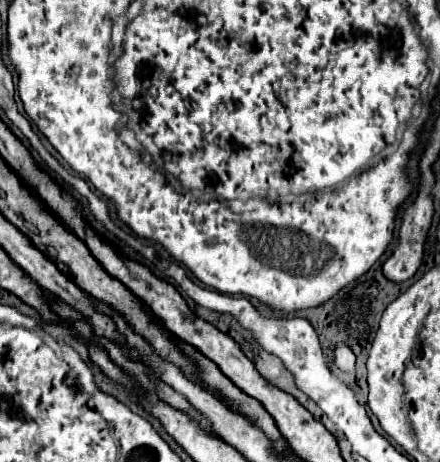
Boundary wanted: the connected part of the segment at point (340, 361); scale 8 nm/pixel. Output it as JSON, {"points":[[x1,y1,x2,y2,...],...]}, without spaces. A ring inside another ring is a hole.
{"points":[[339,343,333,349,333,353,335,353,335,363,337,363,339,369,343,369,343,371,355,371,355,355,353,355,353,351,345,343]]}

